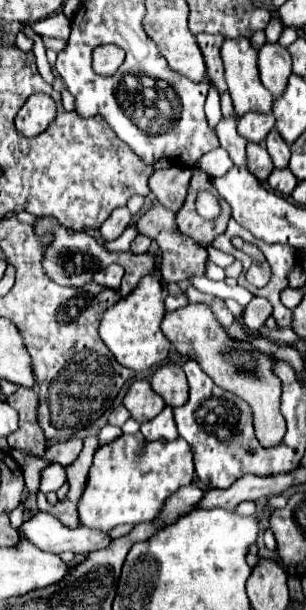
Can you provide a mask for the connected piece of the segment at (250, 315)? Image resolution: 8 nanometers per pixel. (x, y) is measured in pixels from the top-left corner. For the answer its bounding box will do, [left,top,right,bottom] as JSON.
[244,297,272,329]

